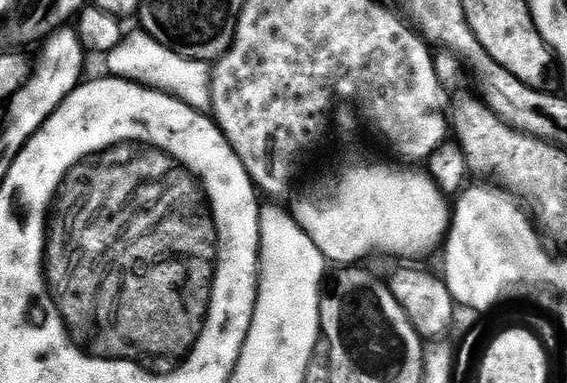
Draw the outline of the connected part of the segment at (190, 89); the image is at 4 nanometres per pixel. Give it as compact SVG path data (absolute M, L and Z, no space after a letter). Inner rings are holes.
M129 30L123 41L114 45L102 59L102 67L113 79L129 79L131 83L140 83L144 87L155 87L165 91L195 111L205 113L212 110L212 67L190 57L182 57L178 51L171 51L144 30Z

